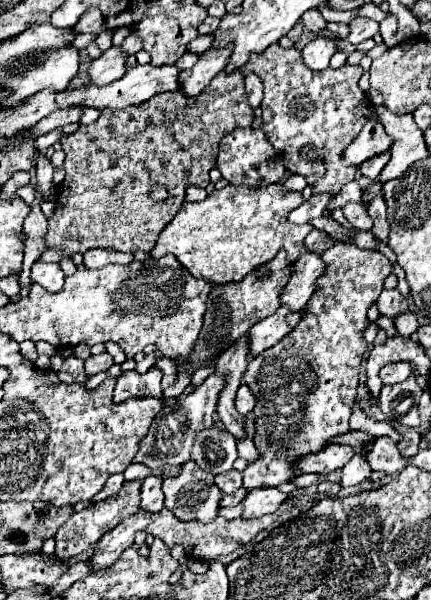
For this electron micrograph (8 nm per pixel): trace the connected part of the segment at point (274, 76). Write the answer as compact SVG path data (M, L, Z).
M279 45L267 47L263 53L253 55L249 63L243 67L245 73L255 73L265 87L265 97L261 103L263 109L263 131L269 143L283 155L285 169L291 173L303 175L313 189L313 193L329 193L337 195L343 185L355 179L357 167L341 161L345 147L359 135L361 127L369 119L377 119L375 107L369 105L369 97L359 89L357 81L363 75L361 65L343 65L341 69L323 69L323 71L309 71L297 49L283 49Z

